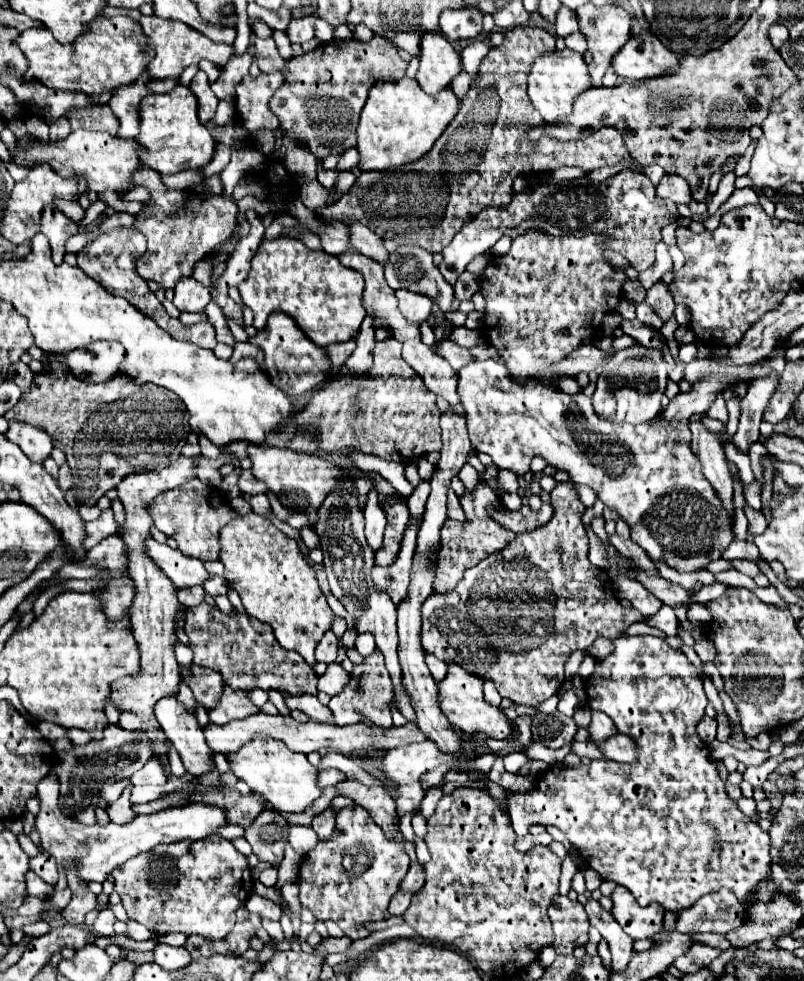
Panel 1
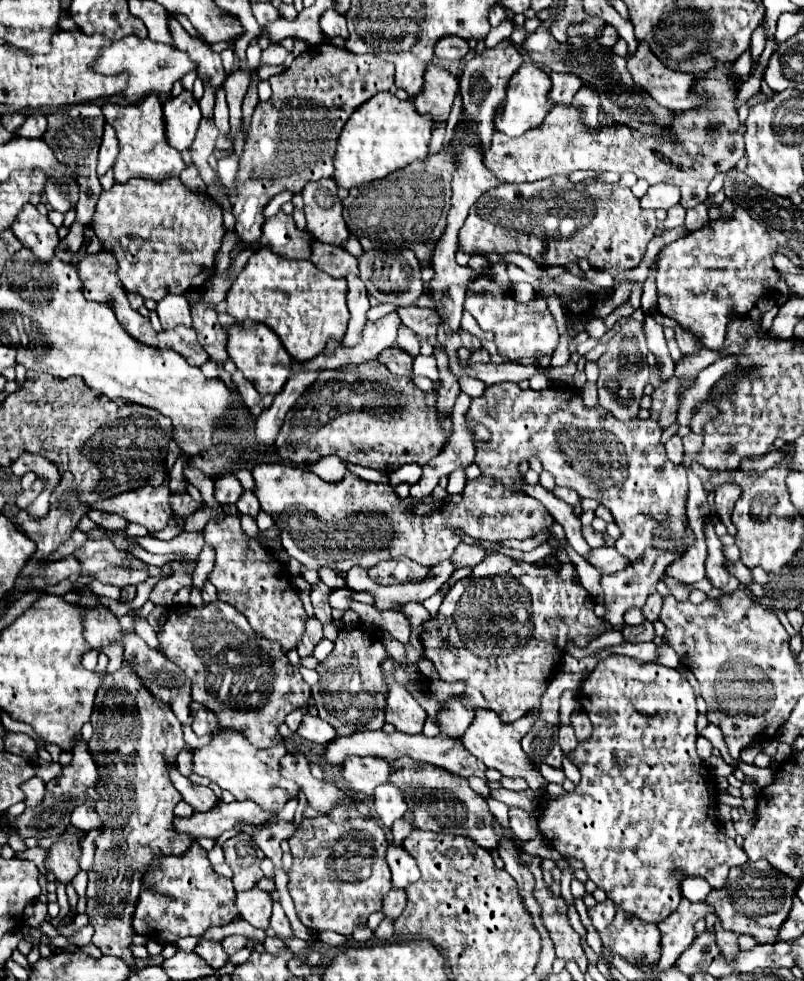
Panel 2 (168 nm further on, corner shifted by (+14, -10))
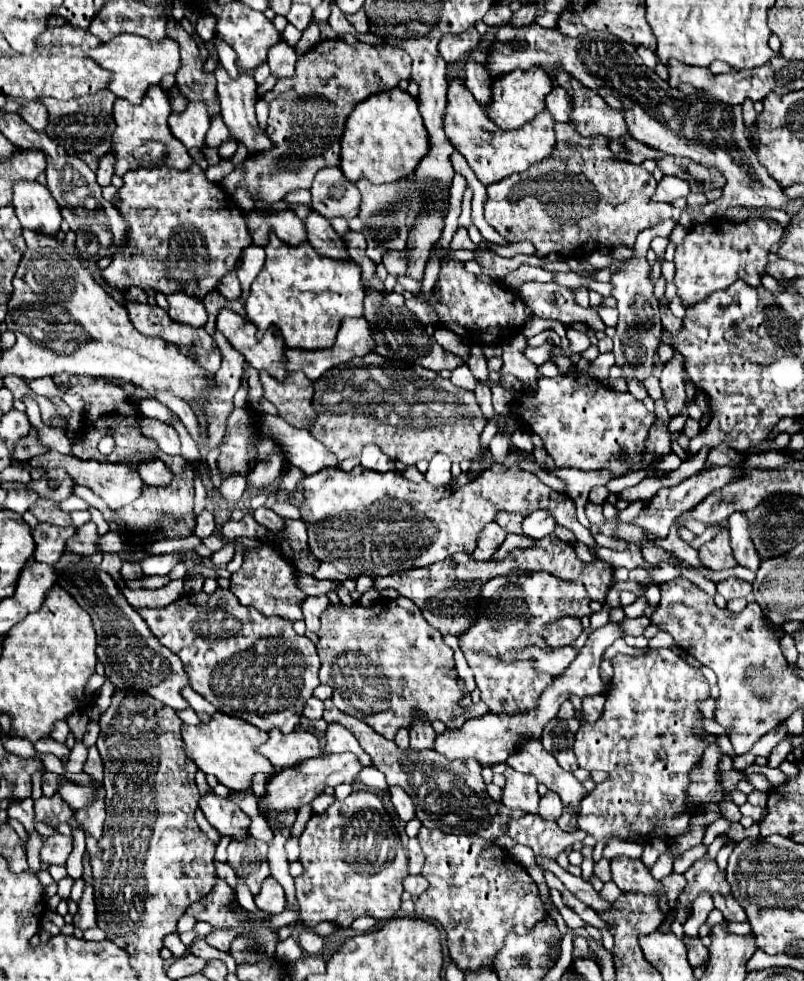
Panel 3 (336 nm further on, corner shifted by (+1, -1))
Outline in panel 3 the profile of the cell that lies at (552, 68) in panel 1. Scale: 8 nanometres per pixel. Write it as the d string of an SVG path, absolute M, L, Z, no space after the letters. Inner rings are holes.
M532 67L530 71L516 69L512 73L502 75L500 79L494 79L490 89L492 89L492 99L488 109L490 121L494 121L500 129L518 129L520 125L532 121L534 115L538 115L544 109L544 97L552 89L552 79L540 67Z

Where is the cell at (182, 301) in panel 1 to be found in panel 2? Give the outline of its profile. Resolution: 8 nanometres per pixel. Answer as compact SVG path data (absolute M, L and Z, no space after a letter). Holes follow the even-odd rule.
M165 296L161 302L157 302L157 314L165 330L175 328L179 324L191 326L191 312L185 296Z

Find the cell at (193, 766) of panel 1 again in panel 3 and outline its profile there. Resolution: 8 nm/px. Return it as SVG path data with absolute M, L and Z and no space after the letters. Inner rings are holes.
M214 793L204 795L200 799L200 809L204 811L208 823L220 833L220 837L244 841L250 835L250 817L240 811L232 799L224 799Z

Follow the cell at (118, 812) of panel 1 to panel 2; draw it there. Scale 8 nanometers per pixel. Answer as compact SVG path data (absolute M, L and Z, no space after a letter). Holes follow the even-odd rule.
M83 804L83 806L77 806L73 810L71 824L77 826L77 828L81 828L83 832L89 832L89 830L97 830L101 826L101 818L99 818L99 814L91 806Z

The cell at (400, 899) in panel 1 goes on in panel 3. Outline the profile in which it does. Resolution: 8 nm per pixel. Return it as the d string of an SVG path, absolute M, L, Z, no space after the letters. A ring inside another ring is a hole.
M408 875L404 879L404 891L408 891L412 897L422 895L428 889L428 881L422 875Z

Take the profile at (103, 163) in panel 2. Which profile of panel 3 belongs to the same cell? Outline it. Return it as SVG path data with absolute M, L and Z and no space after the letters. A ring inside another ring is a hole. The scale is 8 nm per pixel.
M106 153L106 155L100 159L98 171L96 171L98 185L100 185L100 187L106 187L106 185L110 185L110 181L112 181L112 175L114 175L114 157L110 157L110 153Z

